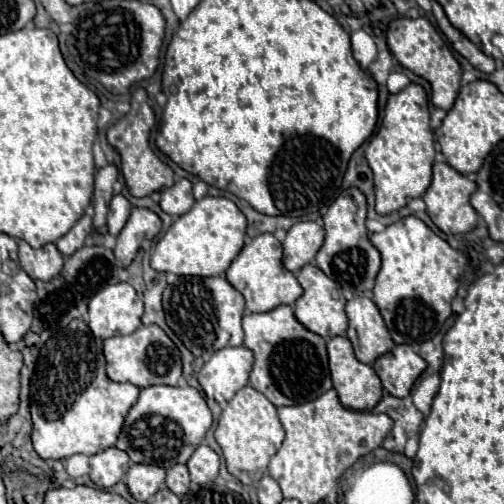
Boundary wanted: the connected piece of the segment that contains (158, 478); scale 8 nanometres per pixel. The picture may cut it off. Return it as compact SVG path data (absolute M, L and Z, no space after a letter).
M132 463L126 475L126 487L130 489L132 497L138 501L148 501L160 487L166 477L166 471L158 465L136 465Z

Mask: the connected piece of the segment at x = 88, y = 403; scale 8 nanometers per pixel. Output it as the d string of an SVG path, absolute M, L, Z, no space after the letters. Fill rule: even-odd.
M74 319L66 329L56 333L42 349L36 363L36 371L30 383L30 411L32 411L32 443L34 451L42 459L66 459L70 455L96 455L112 447L124 425L124 417L130 407L138 401L140 389L132 383L110 381L104 371L102 339L96 339L88 325L80 319Z

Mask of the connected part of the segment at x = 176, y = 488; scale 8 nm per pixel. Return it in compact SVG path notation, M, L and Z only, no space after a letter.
M174 465L174 467L170 467L168 469L168 477L166 477L166 485L176 495L184 495L188 491L188 487L190 487L188 467L186 465Z

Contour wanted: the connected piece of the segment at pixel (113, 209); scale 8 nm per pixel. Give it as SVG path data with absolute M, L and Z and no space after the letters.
M114 195L112 197L110 207L108 207L108 221L106 221L110 235L118 235L122 231L126 219L130 215L130 209L132 207L130 207L130 203L124 195Z

